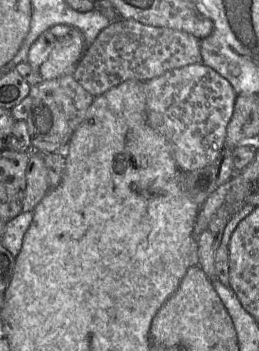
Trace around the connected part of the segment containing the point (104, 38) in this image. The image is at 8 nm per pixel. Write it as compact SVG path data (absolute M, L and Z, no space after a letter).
M118 19L102 30L87 47L73 77L93 97L97 97L128 80L147 81L169 70L201 63L200 44L200 38L186 32Z

